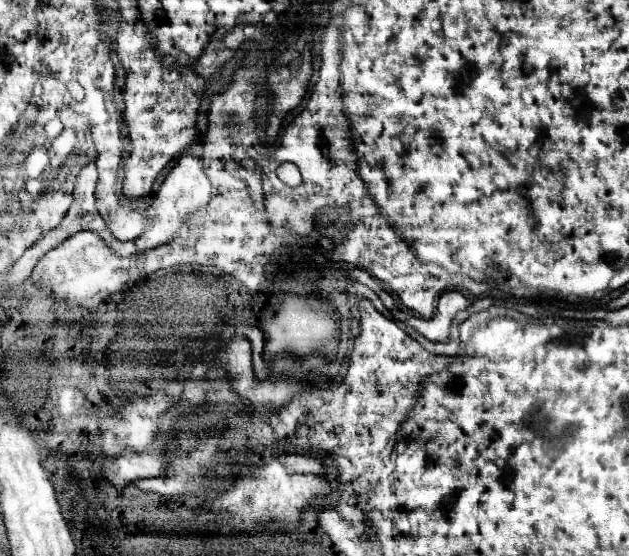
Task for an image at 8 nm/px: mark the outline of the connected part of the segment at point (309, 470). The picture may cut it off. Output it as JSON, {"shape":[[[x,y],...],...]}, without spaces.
{"shape":[[[283,454],[279,460],[287,466],[287,472],[297,472],[297,474],[321,474],[323,466],[319,460],[301,456],[301,454]]]}

